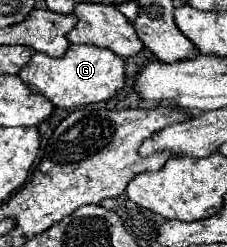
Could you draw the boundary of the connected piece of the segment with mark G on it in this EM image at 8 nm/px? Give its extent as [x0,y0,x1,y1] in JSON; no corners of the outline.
[19,44,125,110]

